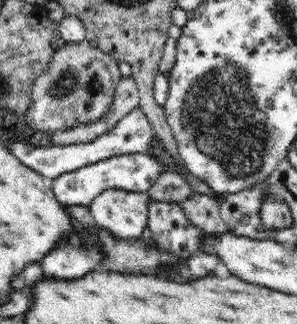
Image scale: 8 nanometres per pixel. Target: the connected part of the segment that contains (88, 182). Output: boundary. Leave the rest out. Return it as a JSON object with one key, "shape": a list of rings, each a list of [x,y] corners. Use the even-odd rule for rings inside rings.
{"shape":[[[149,153],[118,155],[53,178],[52,190],[57,201],[63,205],[89,207],[95,197],[105,191],[105,189],[109,189],[109,187],[116,187],[117,189],[124,189],[125,191],[135,193],[148,191],[149,188],[153,187],[153,183],[157,181],[157,177],[163,172],[165,172],[163,162],[160,162]]]}

